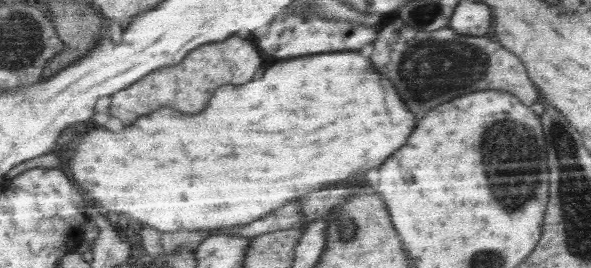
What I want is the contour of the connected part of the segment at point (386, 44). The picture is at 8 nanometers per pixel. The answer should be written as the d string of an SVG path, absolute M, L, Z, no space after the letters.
M396 18L391 23L381 26L376 41L372 45L373 51L370 59L373 64L382 71L381 74L386 79L394 81L394 85L398 85L398 89L402 89L402 97L406 97L406 101L410 101L410 109L414 109L414 113L426 113L432 107L448 103L461 95L489 89L510 92L518 96L520 101L526 105L534 105L538 102L538 91L530 83L530 79L524 75L526 69L520 63L520 59L516 55L512 55L510 51L502 49L500 43L490 41L486 35L468 36L454 31L449 26L432 33L426 33L425 30L414 31L410 25L400 18Z

